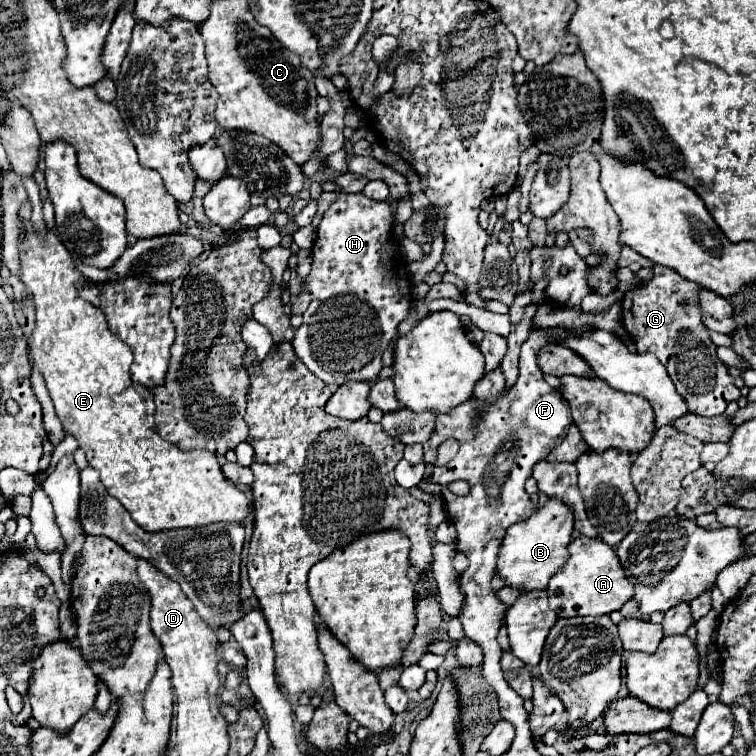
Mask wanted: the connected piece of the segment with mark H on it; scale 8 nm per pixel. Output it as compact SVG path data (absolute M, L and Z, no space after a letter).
M341 193L337 197L337 201L325 211L325 215L321 219L321 225L317 229L317 239L315 239L315 245L313 245L311 273L305 277L305 287L311 293L311 303L309 303L307 311L303 313L303 325L295 331L295 337L293 337L291 343L293 343L295 355L305 363L305 367L313 375L317 375L321 381L325 381L327 385L343 385L343 383L347 383L351 379L355 379L355 381L375 381L379 371L383 369L383 361L381 361L383 351L387 349L389 341L393 337L397 337L399 323L405 321L407 315L409 315L409 309L411 309L411 287L407 283L407 261L401 255L399 243L393 239L391 225L393 225L393 207L391 207L391 203L389 201L371 201L363 193L353 193L353 195Z

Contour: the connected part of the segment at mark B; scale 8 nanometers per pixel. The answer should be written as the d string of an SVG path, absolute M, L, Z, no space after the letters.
M549 499L547 505L537 507L537 511L531 517L507 529L497 565L499 577L507 581L509 587L523 587L525 591L547 589L549 579L565 565L569 557L567 545L571 543L571 533L573 533L571 507L563 505L563 501Z

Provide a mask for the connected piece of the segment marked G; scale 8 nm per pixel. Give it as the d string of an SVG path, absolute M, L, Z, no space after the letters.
M655 265L653 273L655 275L649 283L625 293L625 329L633 337L639 353L655 353L657 359L665 365L677 393L687 401L691 413L703 417L721 415L727 403L739 399L741 393L735 387L735 379L729 375L725 363L717 359L717 347L709 339L709 331L701 321L701 309L697 301L697 293L701 287L697 283L685 281L679 273L663 265Z

